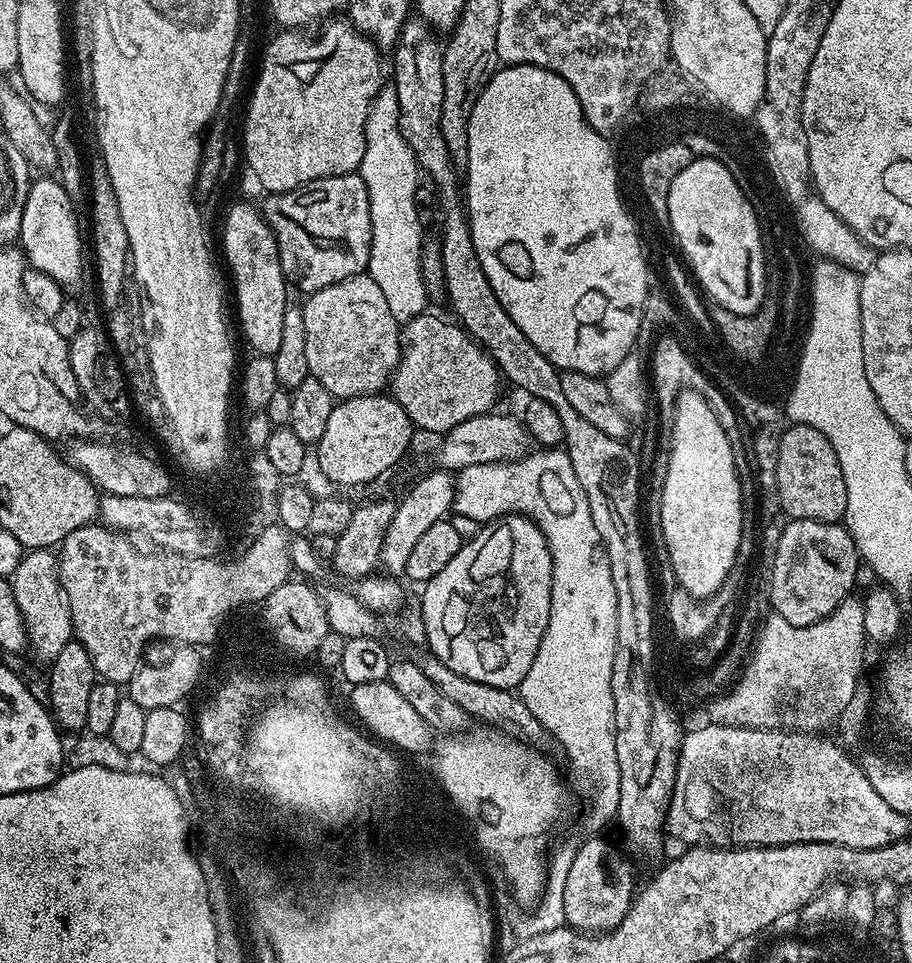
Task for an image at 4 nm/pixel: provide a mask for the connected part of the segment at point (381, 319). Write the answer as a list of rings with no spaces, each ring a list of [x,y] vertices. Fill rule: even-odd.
[[[366,274],[351,276],[311,293],[305,300],[302,307],[309,376],[322,382],[337,401],[383,393],[400,365],[402,328],[390,314],[378,282]]]

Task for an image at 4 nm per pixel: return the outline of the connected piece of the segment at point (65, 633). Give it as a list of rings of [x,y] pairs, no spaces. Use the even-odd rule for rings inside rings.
[[[33,548],[20,557],[14,574],[10,577],[14,600],[24,619],[27,632],[27,647],[38,659],[51,662],[58,658],[62,646],[74,638],[72,615],[68,609],[68,599],[60,585],[60,566],[55,551],[46,548]]]

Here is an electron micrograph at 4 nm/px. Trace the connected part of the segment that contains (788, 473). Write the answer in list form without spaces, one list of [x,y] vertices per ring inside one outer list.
[[[796,422],[783,429],[778,446],[777,480],[781,513],[788,520],[813,520],[823,524],[843,521],[846,478],[842,478],[842,466],[838,454],[834,454],[834,446],[830,446],[819,428]]]

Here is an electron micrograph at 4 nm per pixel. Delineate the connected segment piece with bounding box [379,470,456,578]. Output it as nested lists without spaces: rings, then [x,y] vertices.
[[[432,470],[429,476],[424,476],[401,500],[396,504],[394,518],[390,520],[390,530],[386,530],[386,538],[382,542],[382,554],[380,555],[379,567],[383,569],[387,575],[393,578],[404,576],[404,567],[406,561],[410,559],[411,552],[414,551],[414,546],[422,539],[422,533],[434,526],[434,522],[445,519],[453,511],[452,503],[456,497],[456,481],[453,473],[443,470]]]

